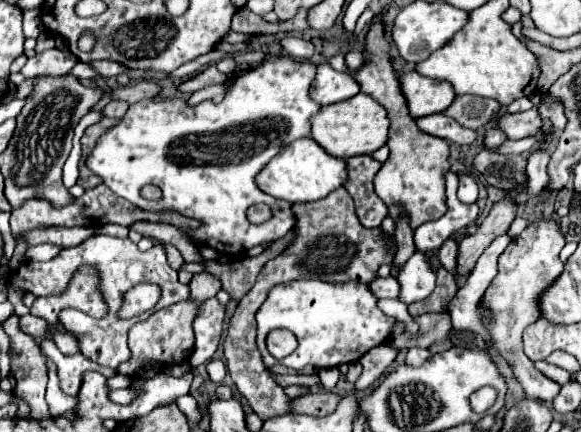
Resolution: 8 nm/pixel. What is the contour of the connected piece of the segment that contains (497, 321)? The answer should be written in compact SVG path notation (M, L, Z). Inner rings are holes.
M539 220L527 226L517 238L511 240L511 244L499 256L499 274L493 278L477 304L477 314L493 340L493 348L511 364L515 378L525 390L525 396L541 402L553 402L561 386L535 370L533 362L523 354L521 334L531 322L541 316L539 298L563 272L563 262L559 260L559 252L563 246L565 236L553 220ZM485 310L491 312L491 320L483 316Z

